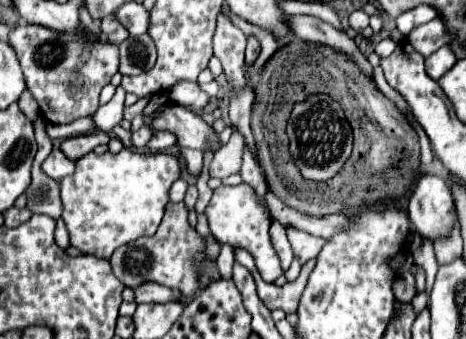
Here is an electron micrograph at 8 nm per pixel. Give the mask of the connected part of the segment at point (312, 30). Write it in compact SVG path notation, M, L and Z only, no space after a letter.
M291 16L289 26L291 26L293 36L297 40L331 46L331 48L343 52L369 80L373 78L371 64L367 62L367 58L363 56L363 52L355 44L355 40L349 38L345 32L335 30L331 24L327 24L327 22L319 20L319 18L313 18L313 16Z

